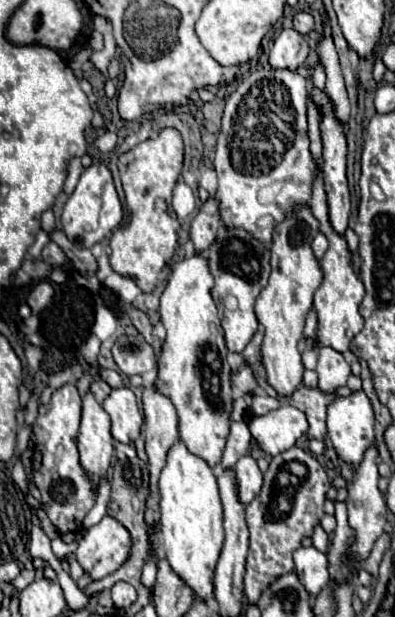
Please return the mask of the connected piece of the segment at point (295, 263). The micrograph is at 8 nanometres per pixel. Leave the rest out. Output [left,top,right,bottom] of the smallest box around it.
[255,205,323,395]

